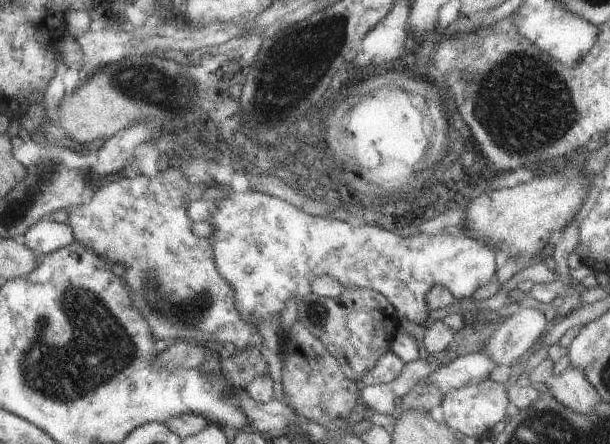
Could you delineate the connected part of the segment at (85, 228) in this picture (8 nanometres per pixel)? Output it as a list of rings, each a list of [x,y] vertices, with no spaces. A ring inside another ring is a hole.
[[[177,164],[169,167],[163,172],[157,171],[153,178],[147,175],[117,177],[111,183],[95,188],[88,204],[67,208],[67,222],[74,241],[97,256],[123,266],[121,278],[128,290],[131,306],[145,320],[154,339],[186,339],[215,348],[231,342],[235,350],[258,348],[261,337],[255,326],[243,319],[234,307],[233,291],[216,269],[208,238],[197,237],[191,232],[193,222],[185,212],[185,204],[189,201],[183,200],[189,183],[184,180]]]

